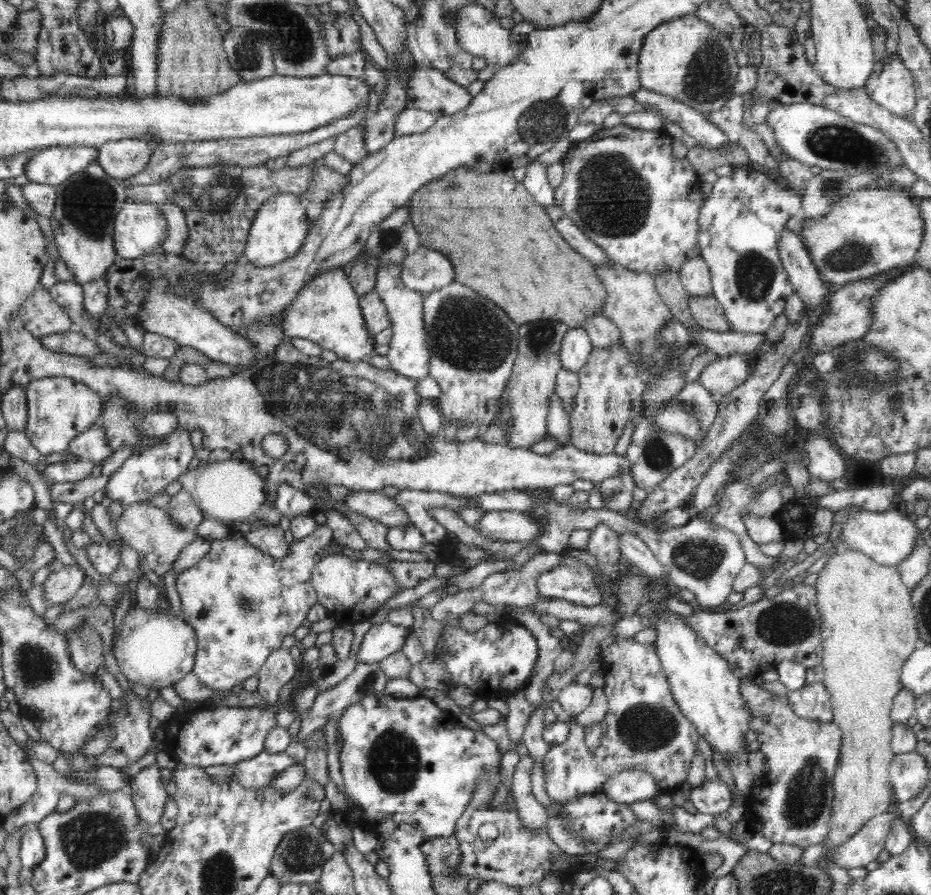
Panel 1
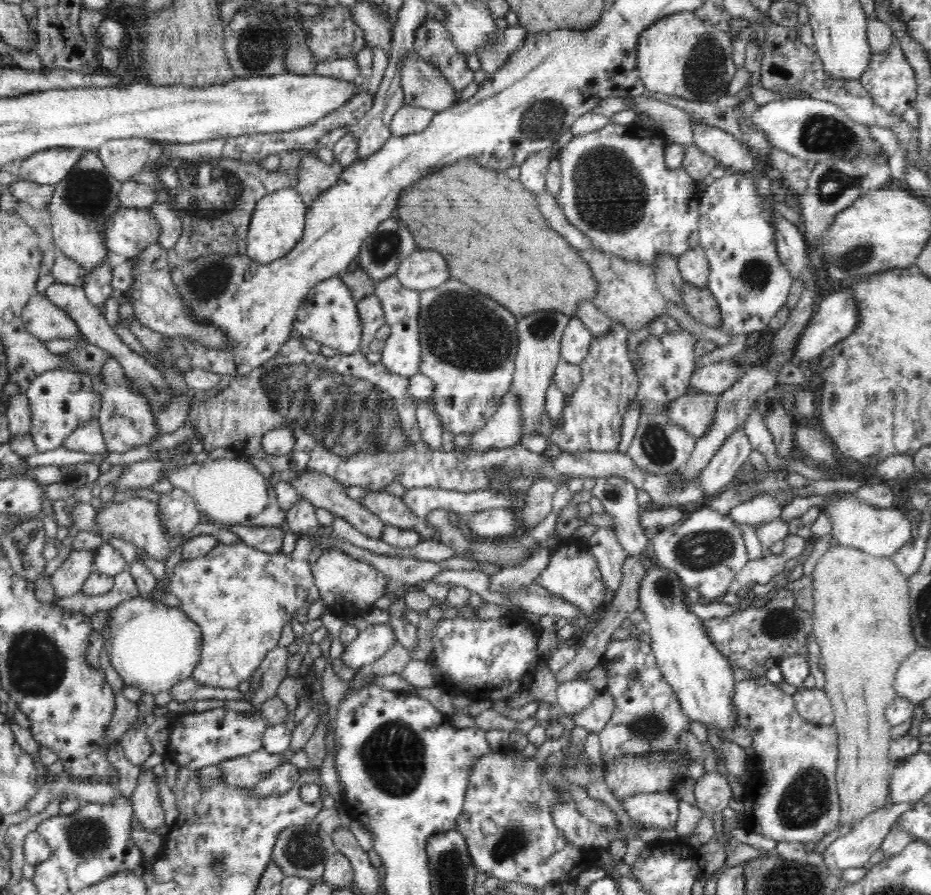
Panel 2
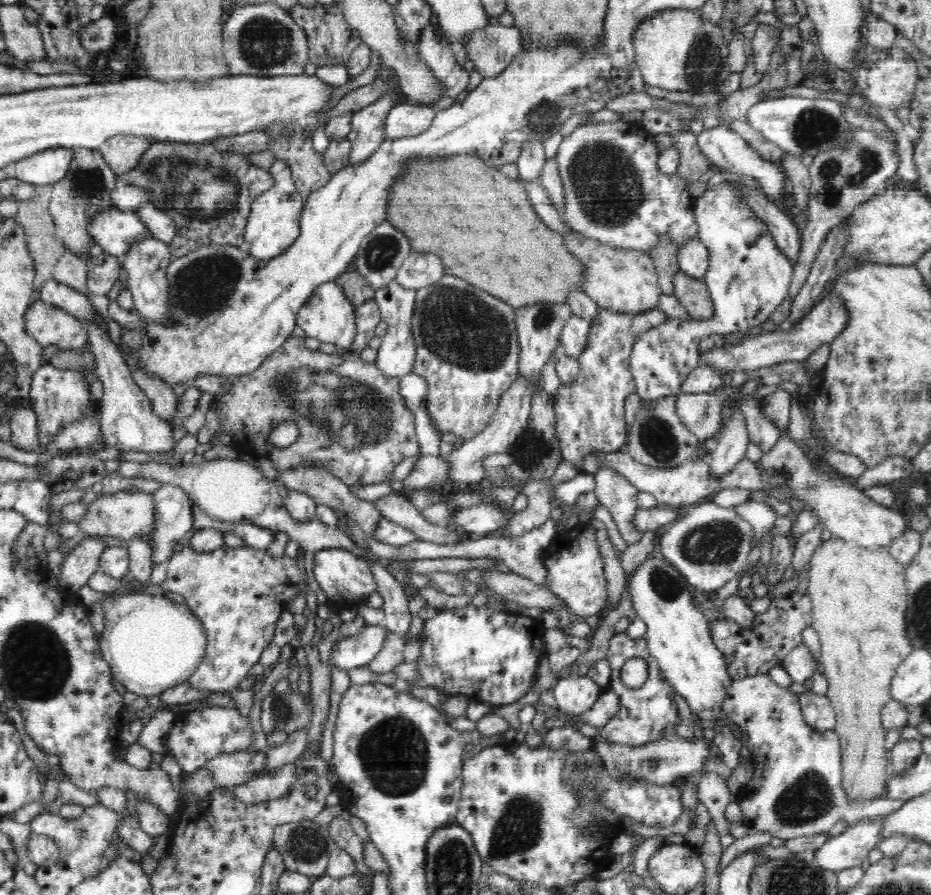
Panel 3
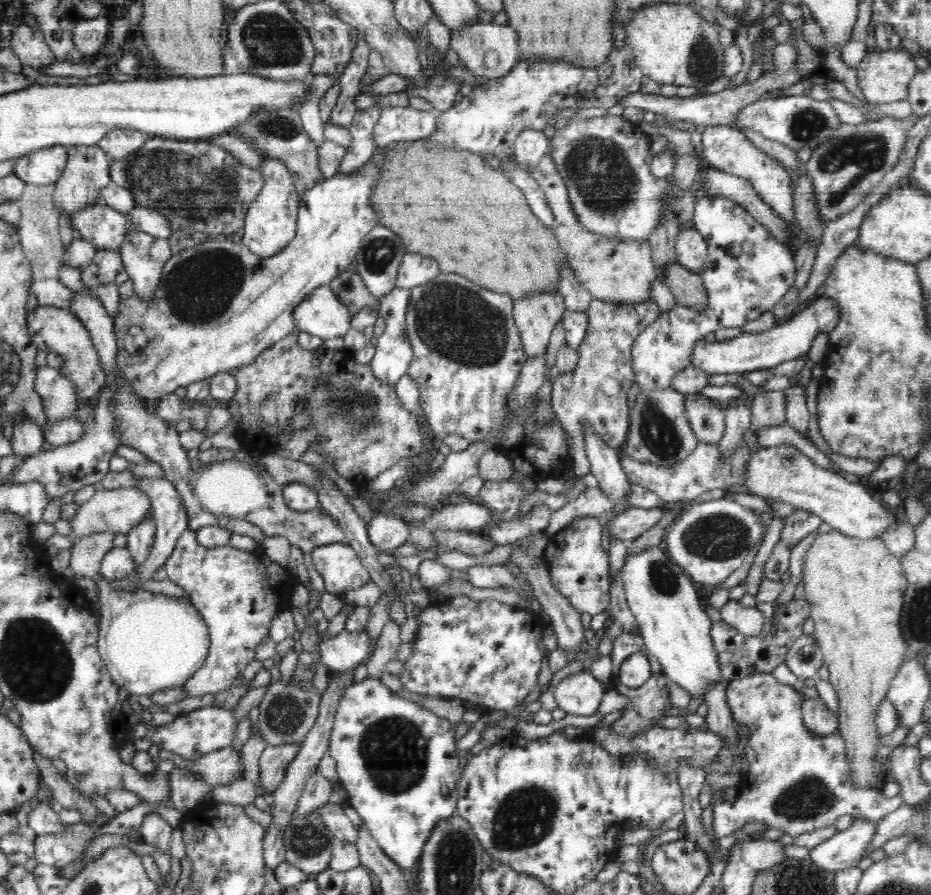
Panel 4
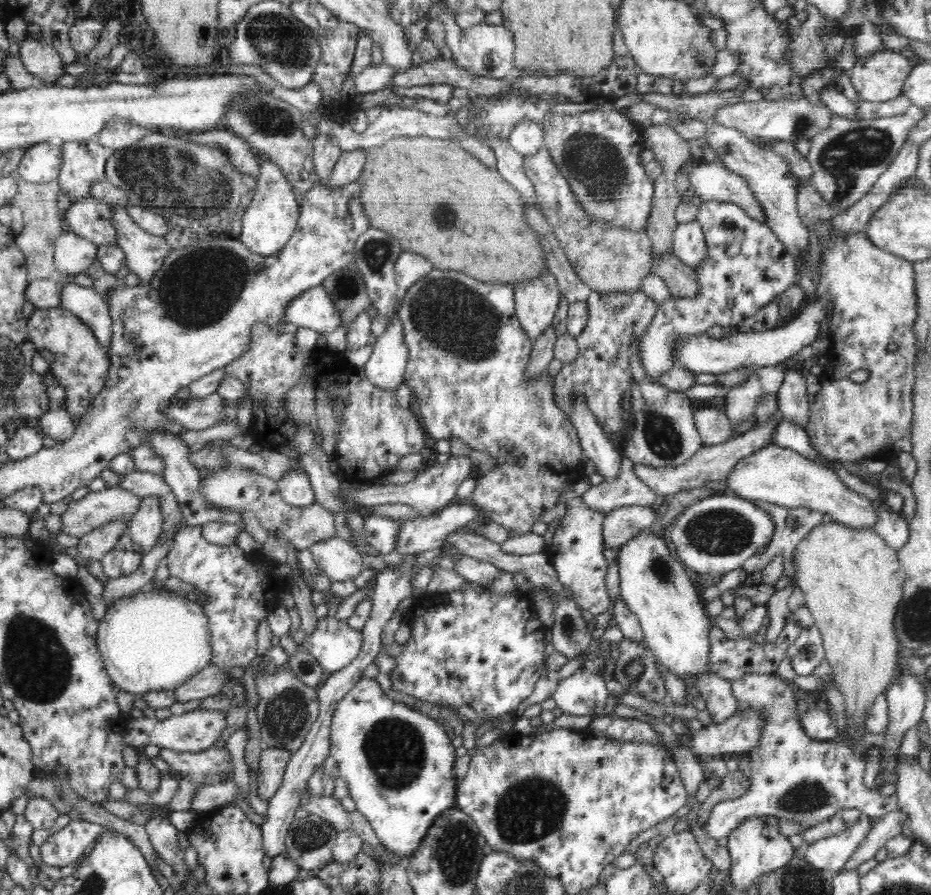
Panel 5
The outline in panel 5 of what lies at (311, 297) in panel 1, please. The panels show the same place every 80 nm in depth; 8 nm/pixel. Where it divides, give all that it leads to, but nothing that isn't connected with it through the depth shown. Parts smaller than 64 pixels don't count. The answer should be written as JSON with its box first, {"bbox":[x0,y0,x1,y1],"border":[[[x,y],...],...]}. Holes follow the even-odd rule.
{"bbox":[284,285,344,334],"border":[[[322,285],[308,288],[300,296],[296,296],[288,304],[284,320],[319,334],[330,334],[344,325],[338,309],[332,304],[328,291]]]}

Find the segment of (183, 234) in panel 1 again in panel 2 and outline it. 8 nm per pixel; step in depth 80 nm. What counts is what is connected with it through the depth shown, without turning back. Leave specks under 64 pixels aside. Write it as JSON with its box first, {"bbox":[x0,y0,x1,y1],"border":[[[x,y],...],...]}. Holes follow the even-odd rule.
{"bbox":[148,201,183,250],"border":[[[156,201],[148,209],[152,211],[152,217],[156,217],[156,223],[160,225],[158,243],[166,250],[174,249],[176,242],[183,233],[182,220],[176,211],[166,203]]]}

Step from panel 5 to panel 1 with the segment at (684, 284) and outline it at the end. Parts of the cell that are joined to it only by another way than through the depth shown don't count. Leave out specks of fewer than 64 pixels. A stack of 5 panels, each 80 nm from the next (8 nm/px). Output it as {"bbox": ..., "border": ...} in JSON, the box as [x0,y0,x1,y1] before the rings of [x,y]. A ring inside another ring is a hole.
{"bbox":[688,294,732,332],"border":[[[712,294],[710,296],[688,296],[688,308],[701,328],[714,332],[728,332],[732,328],[724,314],[724,307]]]}

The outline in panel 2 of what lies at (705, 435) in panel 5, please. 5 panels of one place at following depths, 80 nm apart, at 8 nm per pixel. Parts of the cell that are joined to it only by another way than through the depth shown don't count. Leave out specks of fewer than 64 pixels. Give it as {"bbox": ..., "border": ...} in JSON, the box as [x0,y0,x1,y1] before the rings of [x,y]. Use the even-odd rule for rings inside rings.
{"bbox":[667,394,720,438],"border":[[[684,394],[667,406],[667,417],[697,438],[704,436],[717,411],[720,394]]]}

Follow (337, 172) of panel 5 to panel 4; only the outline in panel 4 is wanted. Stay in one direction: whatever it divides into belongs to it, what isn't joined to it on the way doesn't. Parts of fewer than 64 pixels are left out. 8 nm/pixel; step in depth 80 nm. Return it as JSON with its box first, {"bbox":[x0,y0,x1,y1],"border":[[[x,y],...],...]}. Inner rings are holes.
{"bbox":[338,105,384,175],"border":[[[374,105],[364,110],[357,109],[349,127],[351,141],[338,168],[340,175],[357,173],[373,157],[377,149],[373,131],[382,108],[384,106]]]}

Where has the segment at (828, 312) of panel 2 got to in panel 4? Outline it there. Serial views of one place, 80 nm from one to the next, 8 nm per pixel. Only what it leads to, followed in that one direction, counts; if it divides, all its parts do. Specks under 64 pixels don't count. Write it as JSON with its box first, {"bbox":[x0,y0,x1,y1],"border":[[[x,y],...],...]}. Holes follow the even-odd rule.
{"bbox":[692,298,840,374],"border":[[[831,298],[817,299],[802,312],[797,312],[790,319],[776,324],[774,328],[760,333],[742,332],[737,337],[721,342],[708,342],[705,338],[694,344],[692,366],[708,374],[744,373],[753,370],[767,369],[783,362],[800,358],[808,353],[818,334],[830,335],[840,320],[840,309]]]}

